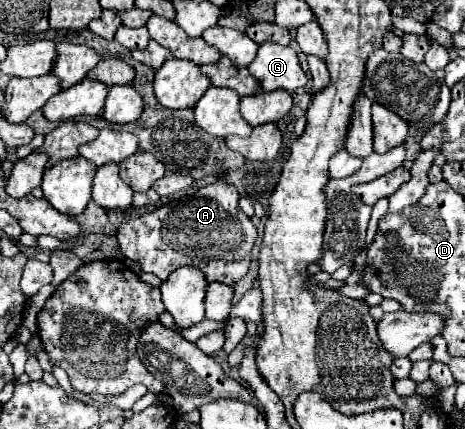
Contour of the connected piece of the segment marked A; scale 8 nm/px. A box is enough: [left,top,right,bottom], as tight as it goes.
[116,180,256,286]

